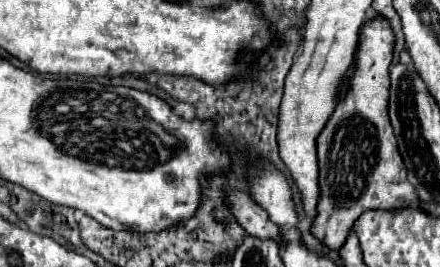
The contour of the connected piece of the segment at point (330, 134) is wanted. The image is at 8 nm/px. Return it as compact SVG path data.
M373 16L369 18L359 30L359 46L353 58L351 74L347 78L347 92L343 100L337 104L335 112L331 114L327 126L321 130L317 138L317 156L319 156L319 186L321 186L321 200L317 204L317 216L311 226L311 232L327 244L331 250L339 250L349 234L349 228L355 220L367 210L393 210L405 208L409 204L417 204L417 196L413 186L407 182L407 170L397 150L397 140L393 136L387 104L389 104L389 66L393 60L393 46L395 34L387 18Z

